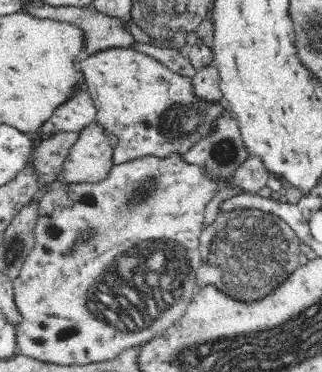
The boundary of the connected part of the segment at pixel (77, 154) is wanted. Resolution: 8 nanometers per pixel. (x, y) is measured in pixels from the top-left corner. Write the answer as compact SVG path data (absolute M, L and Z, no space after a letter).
M96 120L92 121L78 132L78 139L70 148L60 175L65 183L98 183L110 173L112 157L108 134Z

